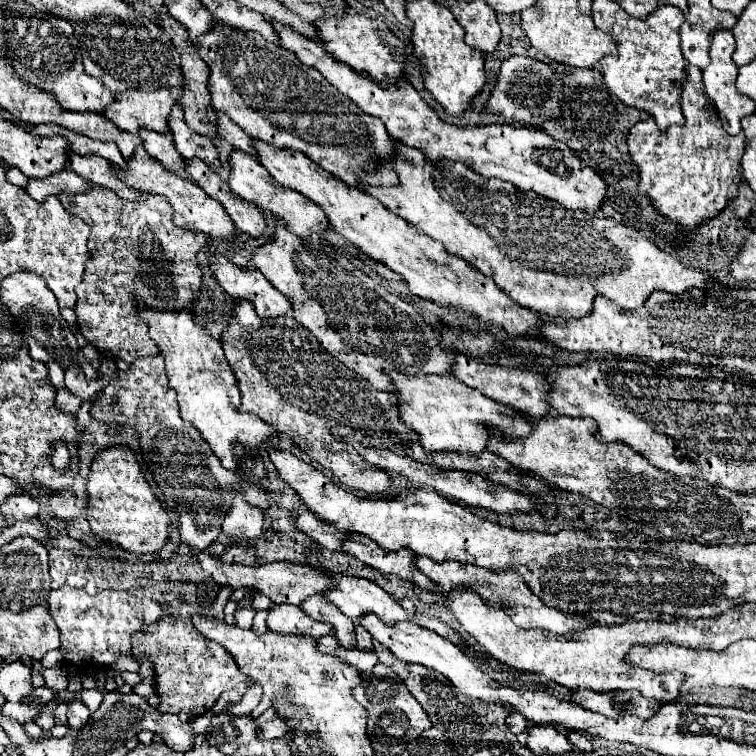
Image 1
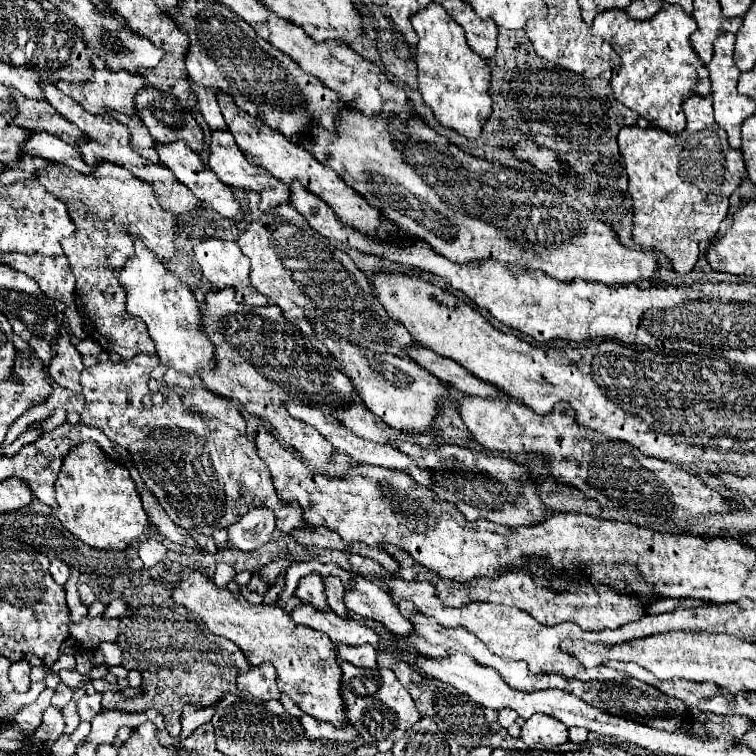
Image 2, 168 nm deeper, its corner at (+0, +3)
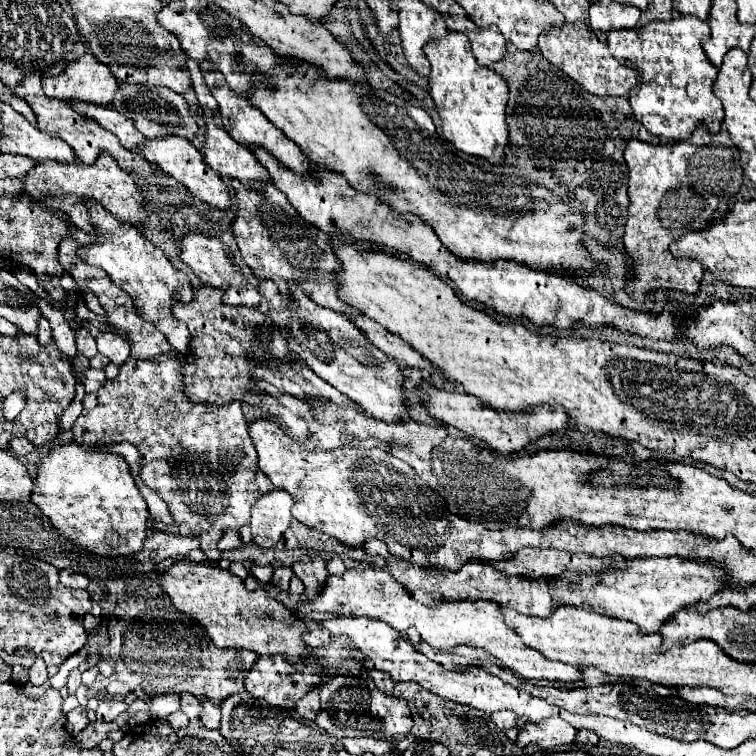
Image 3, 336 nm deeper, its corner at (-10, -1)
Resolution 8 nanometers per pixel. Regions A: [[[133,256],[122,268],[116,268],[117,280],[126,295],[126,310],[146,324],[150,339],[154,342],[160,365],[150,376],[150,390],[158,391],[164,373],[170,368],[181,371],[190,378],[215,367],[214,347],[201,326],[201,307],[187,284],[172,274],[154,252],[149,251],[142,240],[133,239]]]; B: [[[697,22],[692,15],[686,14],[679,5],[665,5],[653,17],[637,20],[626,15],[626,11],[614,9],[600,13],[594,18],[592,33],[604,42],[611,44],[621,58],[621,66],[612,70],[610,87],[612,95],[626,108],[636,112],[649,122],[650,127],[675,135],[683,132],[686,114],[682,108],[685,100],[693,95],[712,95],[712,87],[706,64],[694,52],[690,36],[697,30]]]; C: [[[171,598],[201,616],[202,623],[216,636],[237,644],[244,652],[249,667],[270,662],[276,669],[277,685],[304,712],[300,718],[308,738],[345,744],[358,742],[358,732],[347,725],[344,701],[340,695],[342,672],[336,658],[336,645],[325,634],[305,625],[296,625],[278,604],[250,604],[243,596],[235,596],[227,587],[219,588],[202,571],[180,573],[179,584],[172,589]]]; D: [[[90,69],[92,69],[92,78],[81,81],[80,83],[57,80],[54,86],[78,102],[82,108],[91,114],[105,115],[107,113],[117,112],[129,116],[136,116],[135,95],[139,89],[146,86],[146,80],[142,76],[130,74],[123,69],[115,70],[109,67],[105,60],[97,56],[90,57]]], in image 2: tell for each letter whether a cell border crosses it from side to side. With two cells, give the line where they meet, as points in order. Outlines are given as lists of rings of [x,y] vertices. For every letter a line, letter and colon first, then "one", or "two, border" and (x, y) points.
A: one
B: one
C: two, border (303, 713), (308, 713), (316, 719), (330, 721), (338, 727), (346, 725)
D: one

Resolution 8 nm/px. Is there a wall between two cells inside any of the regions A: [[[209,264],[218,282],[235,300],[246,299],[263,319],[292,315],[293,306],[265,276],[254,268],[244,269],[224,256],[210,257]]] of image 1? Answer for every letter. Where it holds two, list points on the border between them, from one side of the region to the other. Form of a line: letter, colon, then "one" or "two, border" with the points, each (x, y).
A: one

